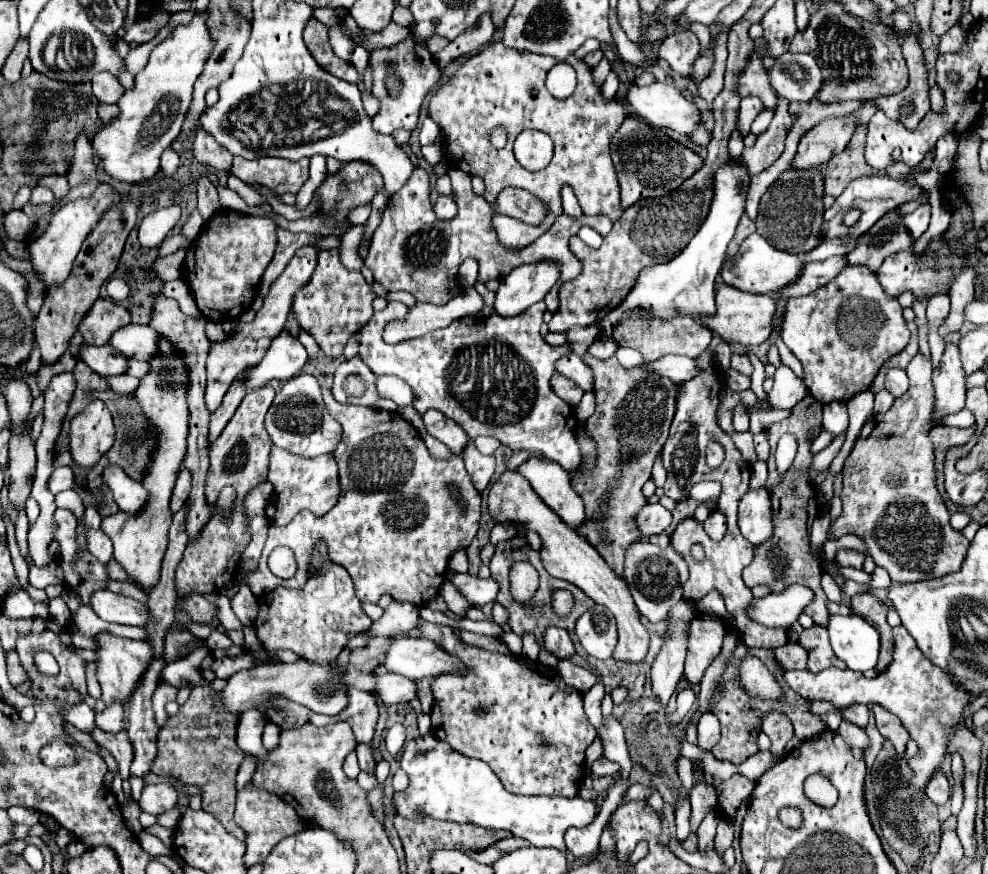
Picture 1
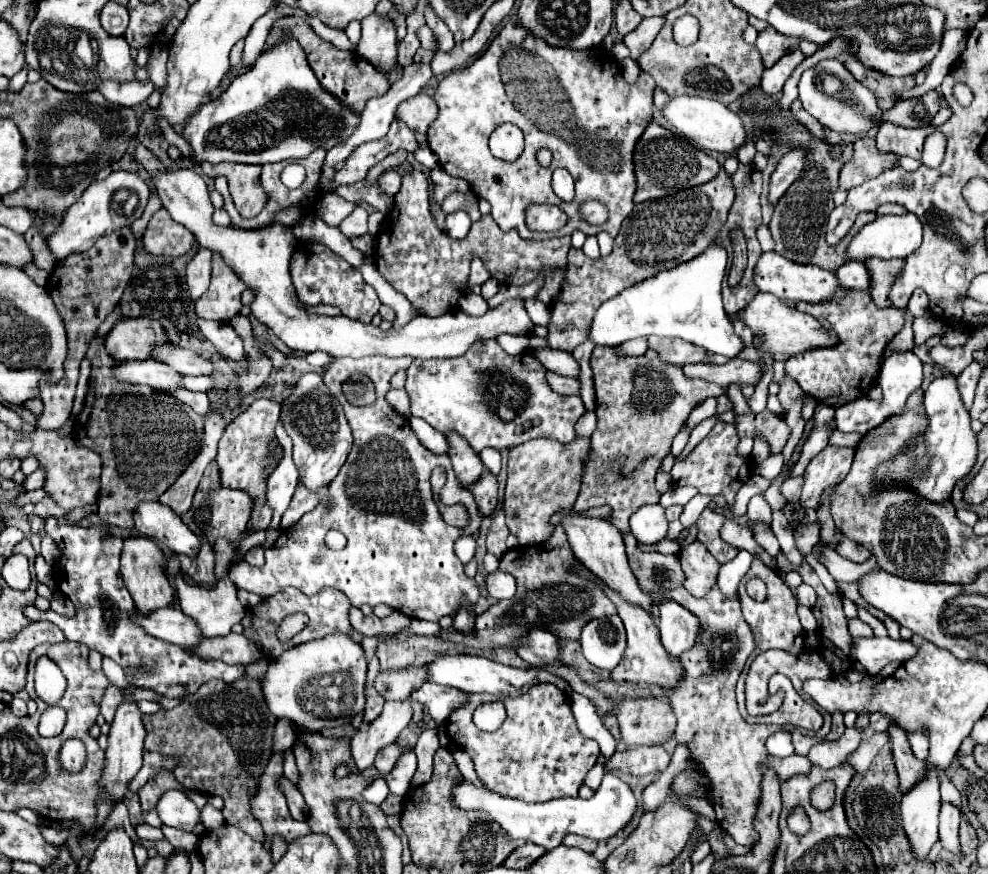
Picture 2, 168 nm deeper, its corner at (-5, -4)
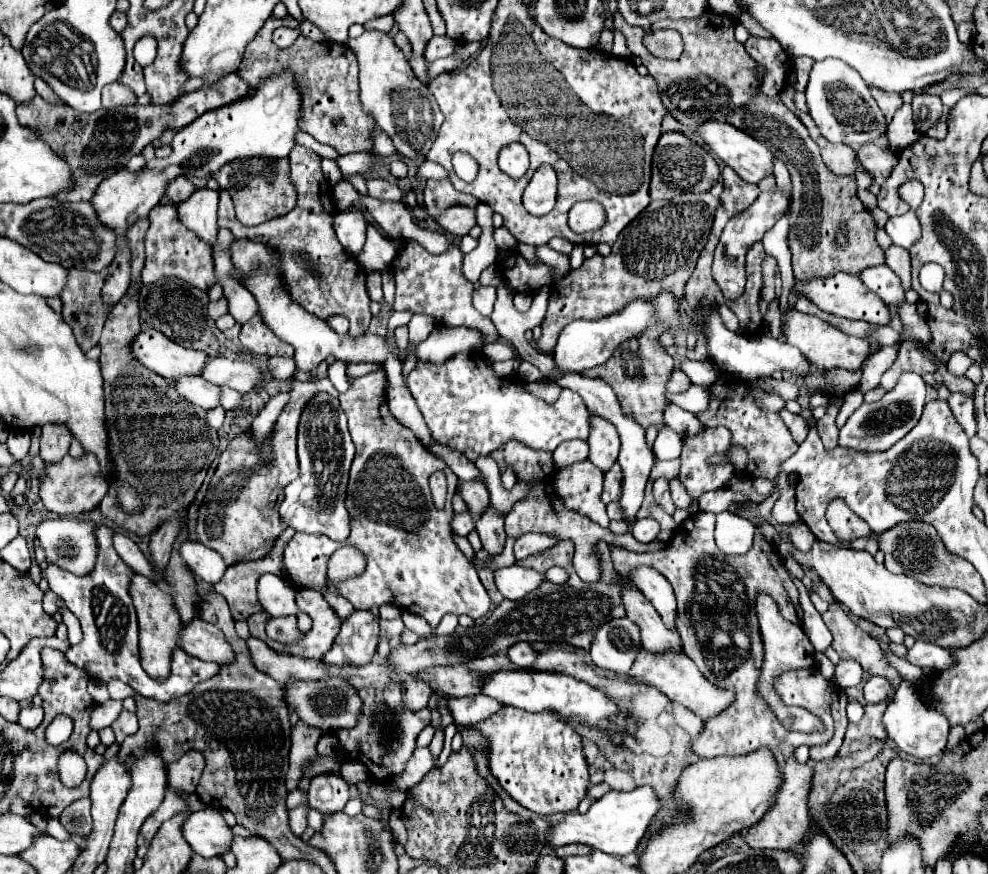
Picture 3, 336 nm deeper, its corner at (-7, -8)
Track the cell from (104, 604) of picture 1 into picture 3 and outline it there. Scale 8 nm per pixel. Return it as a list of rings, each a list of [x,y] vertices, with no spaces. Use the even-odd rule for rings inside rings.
[[[199,617],[181,627],[179,647],[185,653],[199,657],[203,661],[213,661],[219,665],[233,661],[233,649],[227,643],[221,629]]]

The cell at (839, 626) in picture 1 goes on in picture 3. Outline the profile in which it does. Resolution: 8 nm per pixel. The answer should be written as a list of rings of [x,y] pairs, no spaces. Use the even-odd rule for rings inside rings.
[[[917,641],[917,643],[907,651],[905,659],[907,659],[911,665],[917,665],[917,667],[921,667],[921,669],[933,669],[933,671],[947,669],[947,667],[953,663],[953,657],[951,657],[951,651],[949,651],[949,649],[937,647],[937,645],[927,643],[927,641]]]

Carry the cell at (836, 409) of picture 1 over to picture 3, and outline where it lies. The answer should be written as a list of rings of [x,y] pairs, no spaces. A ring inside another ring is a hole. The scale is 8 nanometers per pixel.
[[[901,373],[897,385],[883,395],[883,399],[867,405],[863,403],[843,425],[839,433],[841,447],[853,447],[859,451],[887,451],[897,439],[905,437],[919,421],[925,405],[925,381],[917,373]]]

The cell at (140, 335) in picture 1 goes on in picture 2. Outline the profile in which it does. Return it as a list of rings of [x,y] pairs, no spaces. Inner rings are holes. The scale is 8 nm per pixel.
[[[173,343],[153,349],[153,359],[165,365],[171,365],[175,371],[183,375],[211,375],[213,373],[213,365],[207,359],[203,359],[195,351],[177,347]]]

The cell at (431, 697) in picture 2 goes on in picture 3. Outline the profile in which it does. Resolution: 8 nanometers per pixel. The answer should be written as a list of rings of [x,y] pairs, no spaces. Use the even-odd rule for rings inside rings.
[[[487,695],[445,697],[445,703],[447,703],[447,709],[449,709],[455,725],[459,725],[459,727],[483,721],[501,709],[501,703],[489,699]]]

